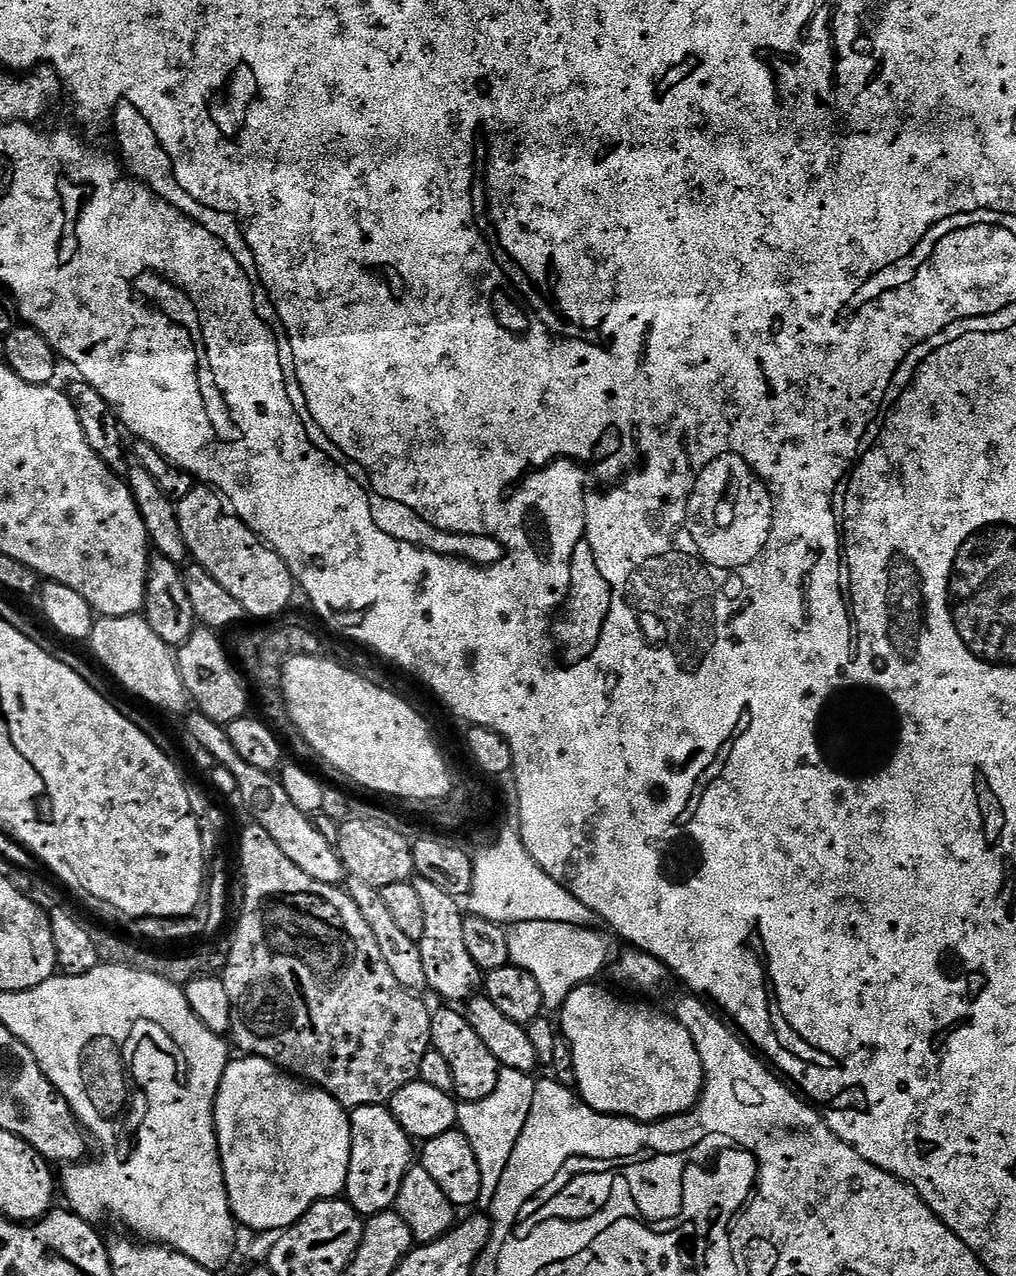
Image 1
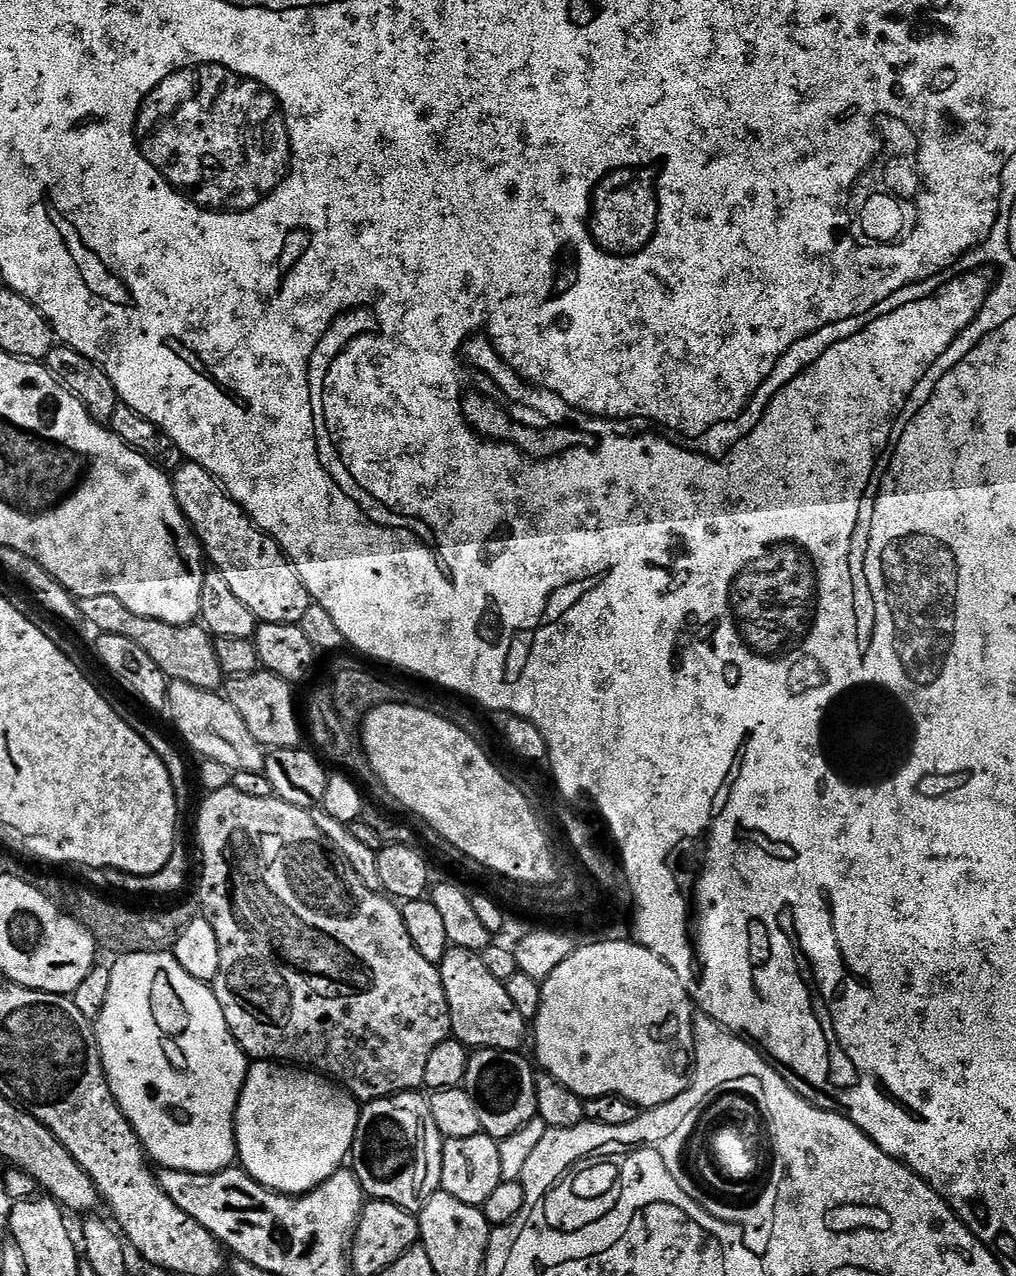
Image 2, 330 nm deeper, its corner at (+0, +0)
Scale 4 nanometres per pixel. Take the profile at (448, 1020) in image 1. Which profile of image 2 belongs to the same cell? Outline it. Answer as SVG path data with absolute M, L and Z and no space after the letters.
M481 1048L468 1059L467 1087L474 1090L483 1111L484 1132L497 1142L513 1136L538 1116L538 1075L530 1061L520 1052L503 1052Z

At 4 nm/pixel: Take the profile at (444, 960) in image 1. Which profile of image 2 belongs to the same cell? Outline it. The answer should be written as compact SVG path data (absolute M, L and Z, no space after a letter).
M451 947L438 967L452 1011L455 1039L470 1050L489 1048L520 1052L528 1036L528 1028L530 1032L530 1024L510 1000L507 983L494 978L477 953L461 948Z

